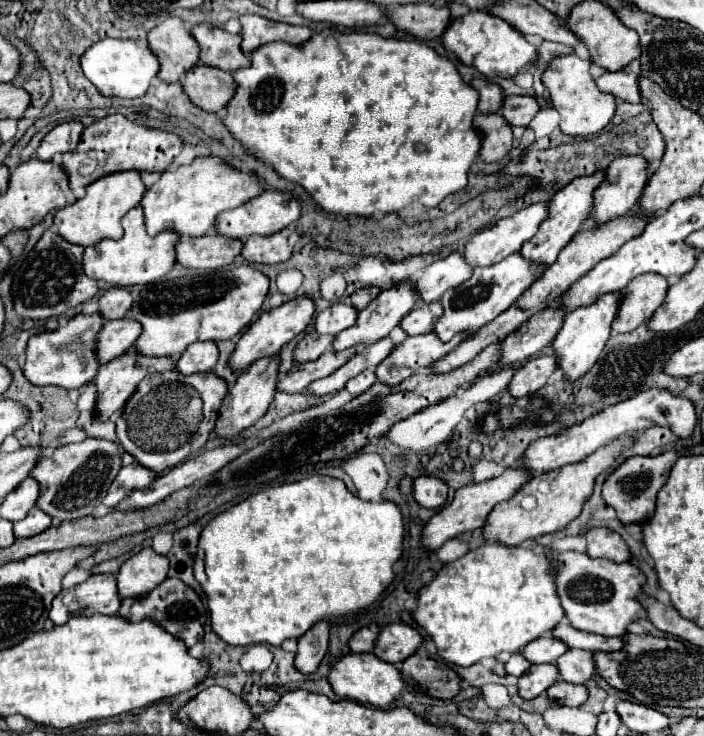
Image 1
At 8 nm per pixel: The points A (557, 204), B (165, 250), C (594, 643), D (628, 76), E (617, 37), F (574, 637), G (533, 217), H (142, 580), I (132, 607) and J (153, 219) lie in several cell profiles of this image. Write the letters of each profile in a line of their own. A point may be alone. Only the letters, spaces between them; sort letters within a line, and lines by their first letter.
A
B
C F
D
E
G
H
I
J

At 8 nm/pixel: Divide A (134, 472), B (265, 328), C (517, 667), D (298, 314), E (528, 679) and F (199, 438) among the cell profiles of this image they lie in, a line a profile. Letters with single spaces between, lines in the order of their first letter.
A
B D
C
E
F

